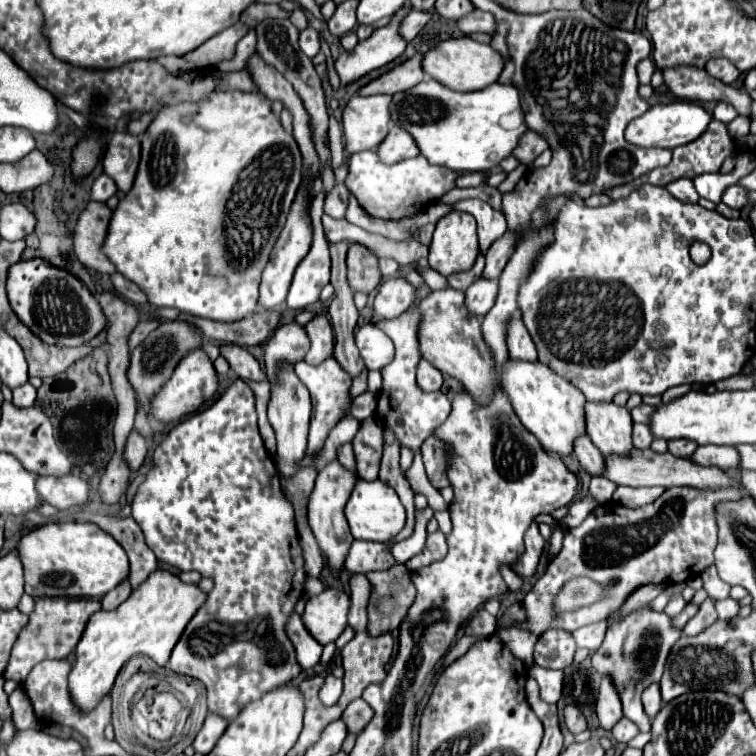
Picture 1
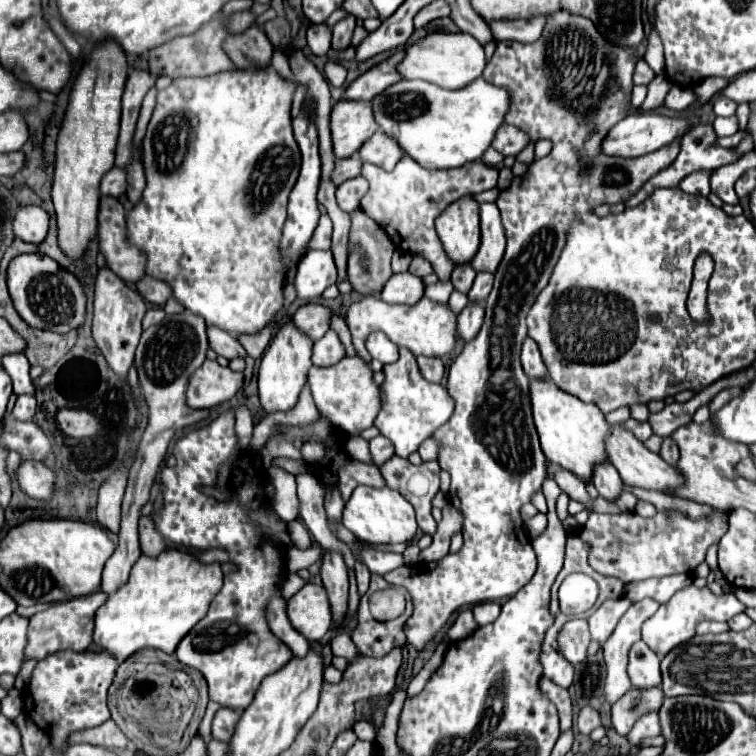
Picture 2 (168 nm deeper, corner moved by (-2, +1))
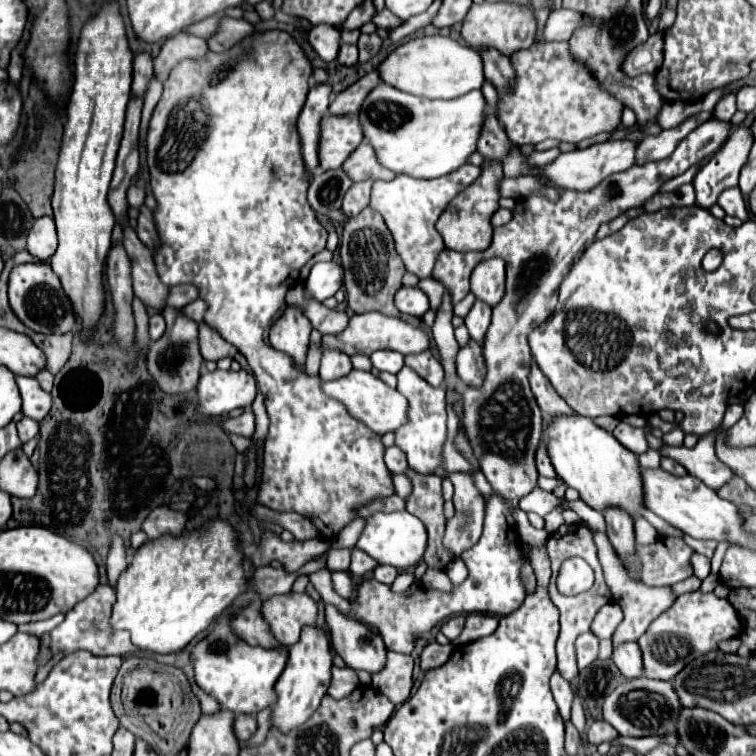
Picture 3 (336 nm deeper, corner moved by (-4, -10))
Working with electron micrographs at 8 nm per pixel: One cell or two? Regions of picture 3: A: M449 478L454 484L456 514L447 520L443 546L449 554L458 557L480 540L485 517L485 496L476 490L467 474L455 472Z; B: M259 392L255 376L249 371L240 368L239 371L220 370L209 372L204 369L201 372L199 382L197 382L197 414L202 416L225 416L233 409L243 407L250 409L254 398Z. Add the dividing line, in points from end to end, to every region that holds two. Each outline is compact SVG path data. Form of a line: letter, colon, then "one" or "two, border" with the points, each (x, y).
A: one
B: one

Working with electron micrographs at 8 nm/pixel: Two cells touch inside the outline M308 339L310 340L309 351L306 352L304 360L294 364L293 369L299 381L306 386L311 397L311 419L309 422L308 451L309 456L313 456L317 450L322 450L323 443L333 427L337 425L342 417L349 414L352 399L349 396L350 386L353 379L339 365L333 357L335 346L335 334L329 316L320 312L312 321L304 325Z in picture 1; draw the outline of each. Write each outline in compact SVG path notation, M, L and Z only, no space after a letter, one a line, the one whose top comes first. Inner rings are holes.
M320 312L312 321L304 325L308 339L310 340L309 351L306 352L303 361L317 365L333 356L335 346L335 334L329 316Z
M328 357L322 363L312 365L306 361L298 361L293 366L295 375L298 376L299 381L306 386L311 397L311 419L309 422L309 436L308 436L308 451L309 456L313 456L317 450L322 450L323 443L333 427L337 425L342 417L349 414L349 409L352 404L352 399L349 396L350 386L352 386L353 379L344 371L344 368L339 365L336 358Z

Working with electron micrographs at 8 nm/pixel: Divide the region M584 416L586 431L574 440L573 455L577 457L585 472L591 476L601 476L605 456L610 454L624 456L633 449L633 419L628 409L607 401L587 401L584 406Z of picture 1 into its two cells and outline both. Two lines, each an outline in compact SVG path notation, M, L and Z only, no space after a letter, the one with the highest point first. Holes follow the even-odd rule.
M587 401L584 406L585 434L603 456L624 456L633 449L633 419L626 408L614 402Z
M587 434L580 435L574 440L573 455L575 455L580 466L591 476L601 476L604 469L604 458Z

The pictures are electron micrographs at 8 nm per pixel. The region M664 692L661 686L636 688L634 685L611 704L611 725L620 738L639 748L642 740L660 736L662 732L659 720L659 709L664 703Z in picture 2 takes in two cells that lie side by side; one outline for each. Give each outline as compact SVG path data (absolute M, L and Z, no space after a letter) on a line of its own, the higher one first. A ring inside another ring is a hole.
M634 685L611 704L611 725L624 739L639 717L647 713L659 713L664 703L664 692L661 686L652 688L636 688Z
M647 713L639 717L630 733L624 738L625 742L628 741L632 744L633 749L639 748L642 740L652 738L653 736L660 736L662 732L661 723L659 720L659 713Z

